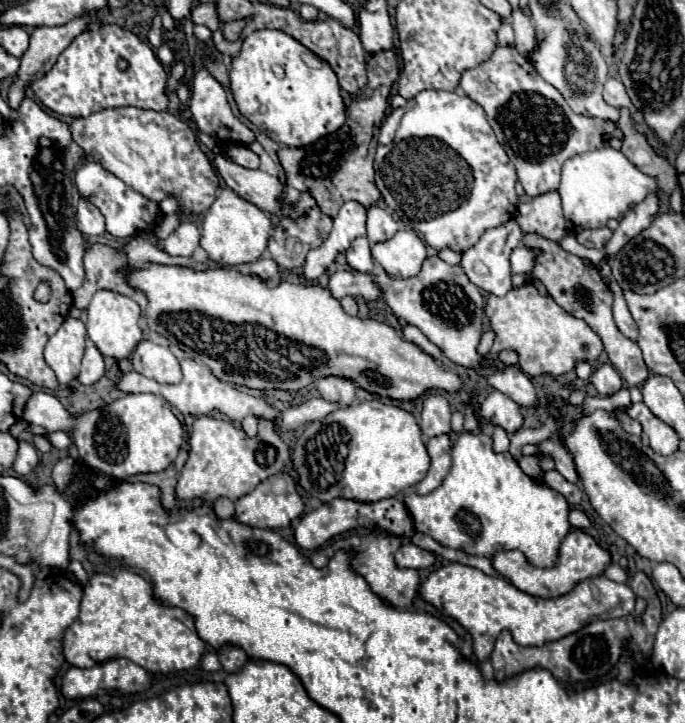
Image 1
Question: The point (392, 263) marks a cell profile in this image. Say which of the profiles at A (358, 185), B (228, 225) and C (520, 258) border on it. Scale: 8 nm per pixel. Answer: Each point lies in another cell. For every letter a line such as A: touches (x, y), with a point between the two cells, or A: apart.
A: apart
B: apart
C: apart

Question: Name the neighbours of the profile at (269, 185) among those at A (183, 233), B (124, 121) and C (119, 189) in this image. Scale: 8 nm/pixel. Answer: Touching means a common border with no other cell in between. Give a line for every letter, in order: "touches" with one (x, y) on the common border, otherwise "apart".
A: apart
B: touches (215, 170)
C: apart

